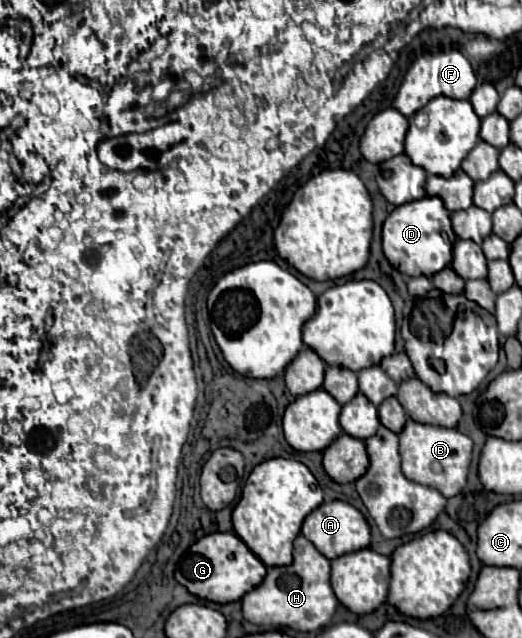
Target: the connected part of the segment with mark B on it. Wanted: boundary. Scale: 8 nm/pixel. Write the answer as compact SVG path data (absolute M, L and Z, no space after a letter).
M409 419L403 431L399 433L399 453L401 453L403 475L415 483L437 489L447 499L457 495L467 485L471 449L473 449L471 437L467 437L457 429L423 425Z

